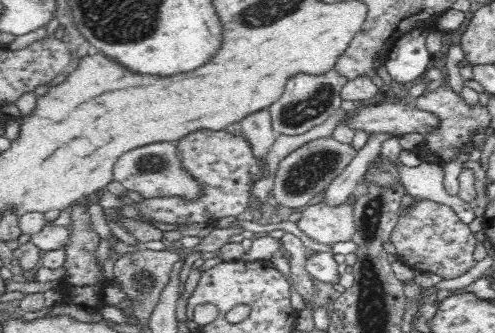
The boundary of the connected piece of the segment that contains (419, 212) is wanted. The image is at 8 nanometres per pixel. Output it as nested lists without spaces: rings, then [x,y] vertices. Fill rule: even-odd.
[[[418,198],[407,207],[400,207],[395,227],[390,233],[391,245],[399,259],[416,271],[428,271],[442,279],[463,275],[476,262],[473,250],[477,245],[475,236],[454,212],[452,207]]]

